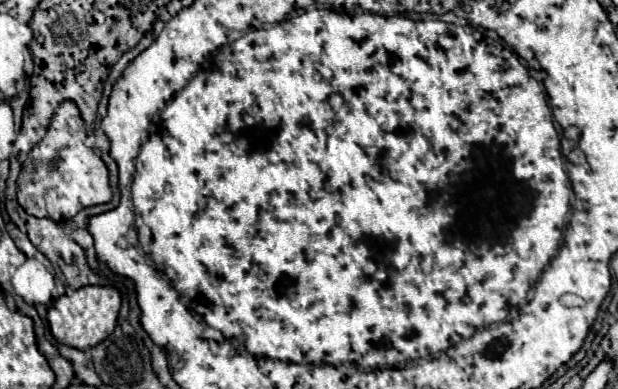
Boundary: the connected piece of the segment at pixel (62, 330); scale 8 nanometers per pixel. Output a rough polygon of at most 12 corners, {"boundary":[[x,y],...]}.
{"boundary":[[86,286],[48,308],[52,336],[88,350],[114,332],[120,292]]}

